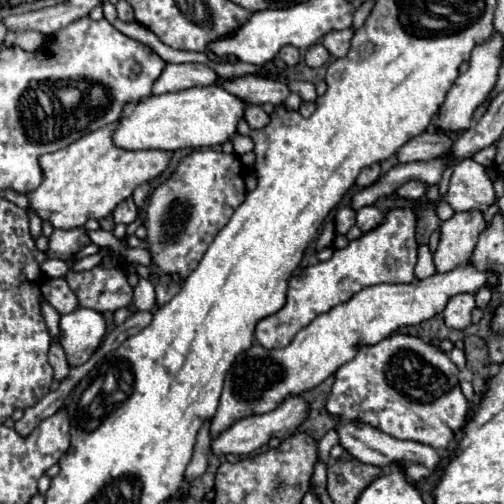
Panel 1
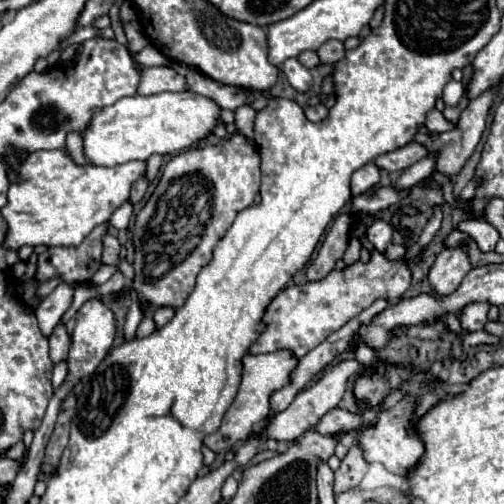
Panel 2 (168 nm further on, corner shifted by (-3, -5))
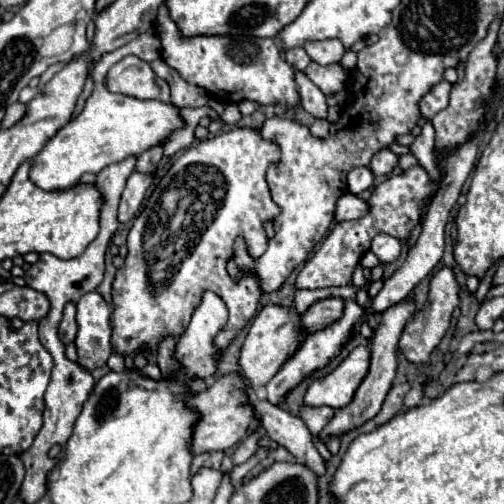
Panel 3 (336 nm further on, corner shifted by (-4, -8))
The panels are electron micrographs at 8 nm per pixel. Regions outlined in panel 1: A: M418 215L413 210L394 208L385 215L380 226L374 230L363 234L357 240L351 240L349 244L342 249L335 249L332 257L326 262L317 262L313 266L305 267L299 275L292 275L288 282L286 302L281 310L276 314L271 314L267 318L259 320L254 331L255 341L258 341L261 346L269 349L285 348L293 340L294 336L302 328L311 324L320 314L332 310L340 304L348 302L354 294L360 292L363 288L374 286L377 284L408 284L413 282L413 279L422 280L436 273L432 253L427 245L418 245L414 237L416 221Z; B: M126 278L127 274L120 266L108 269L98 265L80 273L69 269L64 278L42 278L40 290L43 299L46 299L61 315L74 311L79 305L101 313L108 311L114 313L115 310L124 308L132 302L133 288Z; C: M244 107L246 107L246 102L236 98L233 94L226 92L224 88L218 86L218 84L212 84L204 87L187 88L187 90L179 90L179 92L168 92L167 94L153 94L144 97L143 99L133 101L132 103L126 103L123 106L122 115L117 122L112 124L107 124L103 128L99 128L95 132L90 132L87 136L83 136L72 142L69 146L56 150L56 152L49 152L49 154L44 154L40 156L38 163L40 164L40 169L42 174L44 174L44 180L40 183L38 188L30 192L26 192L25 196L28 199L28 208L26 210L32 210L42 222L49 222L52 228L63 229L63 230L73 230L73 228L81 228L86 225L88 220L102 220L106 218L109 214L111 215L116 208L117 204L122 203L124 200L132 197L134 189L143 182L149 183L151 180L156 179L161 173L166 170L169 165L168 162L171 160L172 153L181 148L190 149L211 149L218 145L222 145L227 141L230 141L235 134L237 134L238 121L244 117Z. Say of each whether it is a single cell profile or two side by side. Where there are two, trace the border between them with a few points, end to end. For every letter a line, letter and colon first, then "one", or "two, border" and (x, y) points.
A: two, border (419, 245), (413, 269), (414, 277)
B: two, border (65, 277), (65, 281), (73, 291), (79, 304)
C: two, border (117, 122), (111, 133), (111, 141), (116, 146), (129, 150), (163, 149), (171, 153)

